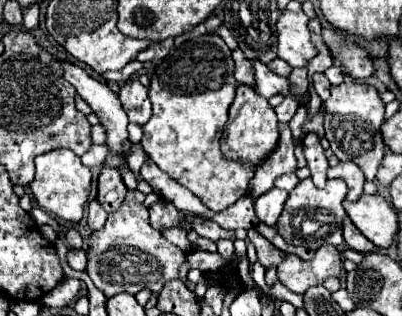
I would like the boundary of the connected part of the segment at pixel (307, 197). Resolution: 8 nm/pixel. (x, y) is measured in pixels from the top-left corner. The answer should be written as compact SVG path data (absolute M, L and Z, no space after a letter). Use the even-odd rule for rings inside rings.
M302 179L294 191L290 191L288 199L286 199L286 205L284 205L284 211L276 223L276 231L288 241L292 243L292 253L305 261L311 260L315 254L315 251L308 249L318 249L326 243L330 245L338 245L342 247L344 245L344 237L342 237L342 219L346 217L344 213L344 207L342 207L342 201L346 197L346 183L342 179L328 179L326 187L324 189L318 189L314 187L312 179ZM304 219L312 219L312 221L318 221L320 223L320 229L314 233L314 235L302 235L302 229L300 229L300 223ZM300 237L300 239L298 239ZM293 245L304 246L293 246Z

